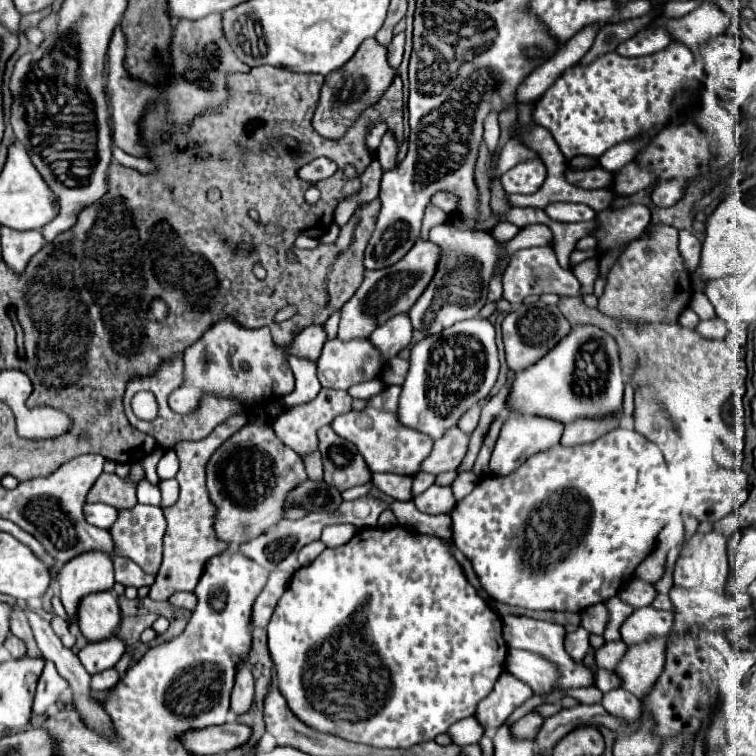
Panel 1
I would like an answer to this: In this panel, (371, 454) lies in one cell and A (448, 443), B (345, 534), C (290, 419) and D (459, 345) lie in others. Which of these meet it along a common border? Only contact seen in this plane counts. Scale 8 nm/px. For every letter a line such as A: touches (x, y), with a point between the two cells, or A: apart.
A: touches (426, 456)
B: apart
C: touches (339, 415)
D: touches (405, 423)

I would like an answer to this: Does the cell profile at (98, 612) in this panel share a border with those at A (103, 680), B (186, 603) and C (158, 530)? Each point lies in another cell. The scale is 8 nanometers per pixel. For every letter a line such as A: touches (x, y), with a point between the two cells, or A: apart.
A: apart
B: apart
C: apart

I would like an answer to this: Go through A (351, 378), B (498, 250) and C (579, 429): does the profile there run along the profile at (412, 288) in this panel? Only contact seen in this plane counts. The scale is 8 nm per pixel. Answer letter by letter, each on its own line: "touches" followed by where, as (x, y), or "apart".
A: touches (351, 338)
B: touches (431, 277)
C: apart

